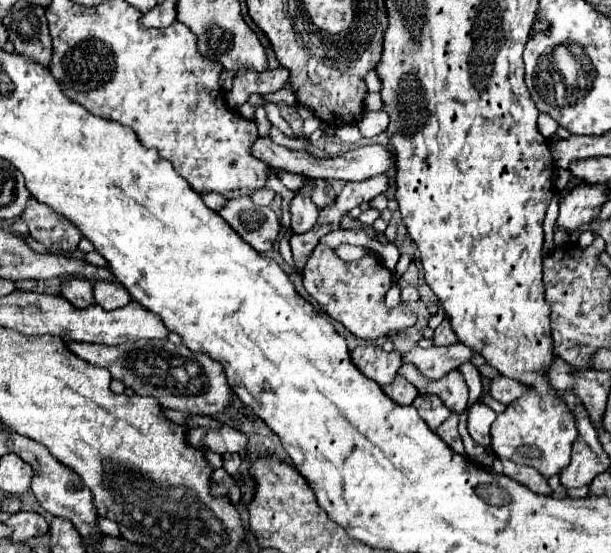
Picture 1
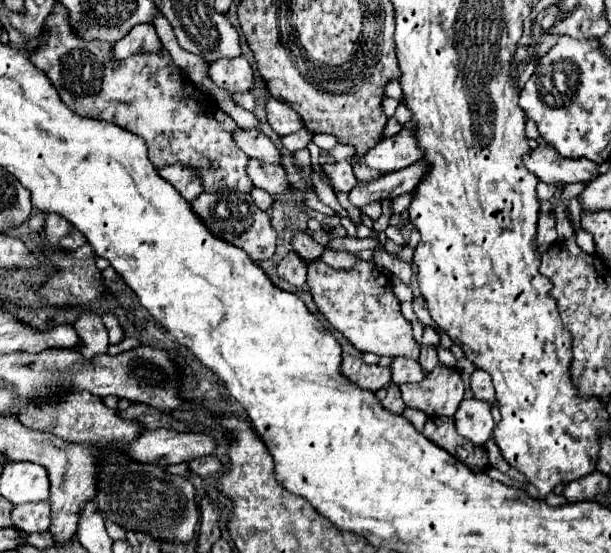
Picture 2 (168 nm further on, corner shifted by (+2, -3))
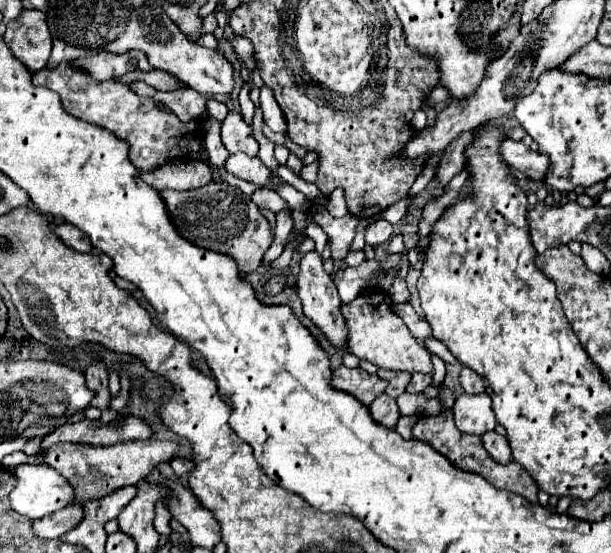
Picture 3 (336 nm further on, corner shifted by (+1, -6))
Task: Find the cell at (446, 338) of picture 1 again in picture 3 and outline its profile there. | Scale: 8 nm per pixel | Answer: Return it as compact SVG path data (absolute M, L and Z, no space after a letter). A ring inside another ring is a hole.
M415 373L411 377L411 383L409 383L407 391L423 391L431 383L431 379L433 379L433 375L429 375L429 373Z

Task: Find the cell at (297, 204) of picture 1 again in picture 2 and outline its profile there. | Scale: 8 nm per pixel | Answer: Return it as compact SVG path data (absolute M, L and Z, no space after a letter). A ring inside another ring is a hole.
M298 232L298 234L294 236L292 248L296 250L296 254L298 254L306 264L312 264L312 262L320 260L322 250L324 250L324 246L318 244L316 240L312 240L306 232Z

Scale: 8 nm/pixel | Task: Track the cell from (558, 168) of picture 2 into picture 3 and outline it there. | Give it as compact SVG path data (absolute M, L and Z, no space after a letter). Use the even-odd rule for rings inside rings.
M509 137L501 145L501 155L503 155L507 165L511 165L513 169L529 175L533 181L537 181L537 183L547 187L545 175L547 175L549 163L551 163L549 155L533 151L533 149L525 147L521 141L513 141Z

